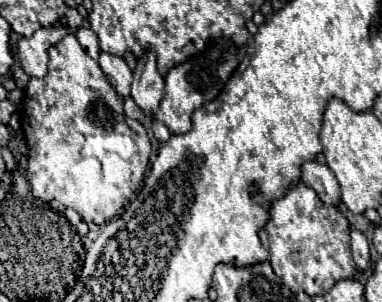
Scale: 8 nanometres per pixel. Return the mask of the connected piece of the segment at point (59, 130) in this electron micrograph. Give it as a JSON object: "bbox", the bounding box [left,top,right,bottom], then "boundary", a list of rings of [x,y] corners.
{"bbox":[21,35,151,225],"boundary":[[[65,35],[49,49],[49,73],[45,77],[29,79],[29,85],[25,87],[21,127],[29,143],[27,179],[31,183],[31,193],[37,199],[55,199],[65,207],[75,209],[83,221],[103,225],[119,215],[125,205],[139,193],[151,153],[147,133],[137,121],[131,121],[131,127],[127,125],[123,99],[109,85],[99,63],[83,51],[75,35]]]}

